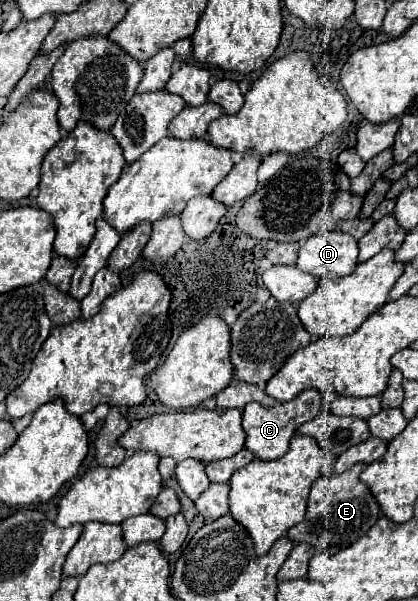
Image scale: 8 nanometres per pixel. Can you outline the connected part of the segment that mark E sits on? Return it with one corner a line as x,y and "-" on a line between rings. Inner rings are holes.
356,463
350,471
344,471
342,475
320,477
310,489
304,521
288,529
286,537
294,543
310,543
312,547
316,547
316,551
336,553
344,547
350,547
356,539
360,539
360,535
366,535
368,529
378,521
380,507
370,489
358,479
362,469
364,465

